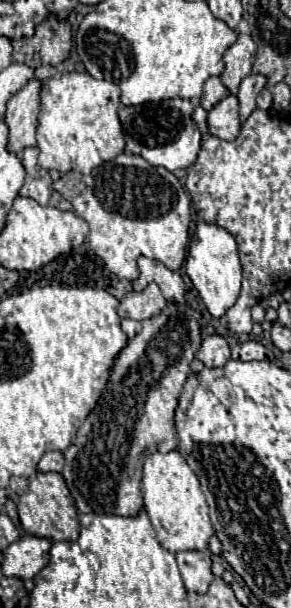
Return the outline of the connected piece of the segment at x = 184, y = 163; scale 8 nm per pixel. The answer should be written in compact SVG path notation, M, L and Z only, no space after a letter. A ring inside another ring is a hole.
M168 99L160 103L144 103L134 107L120 107L118 115L126 135L126 153L144 157L154 167L166 167L168 171L188 169L200 151L202 135L192 119L194 105L188 99Z

